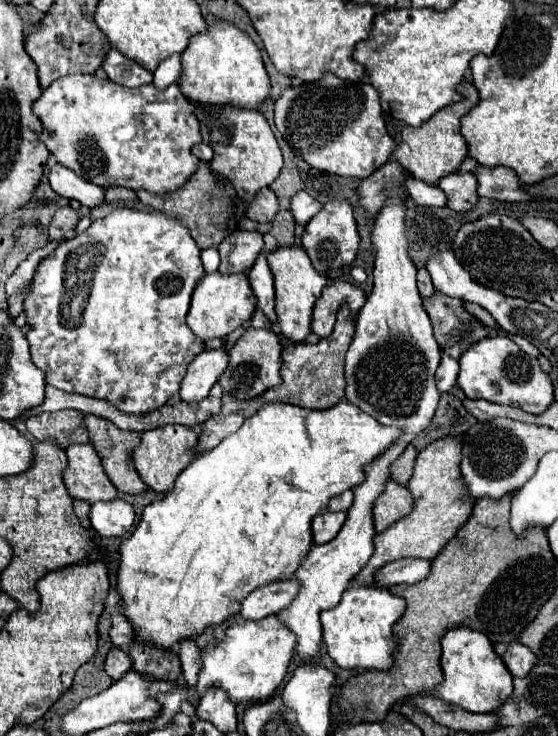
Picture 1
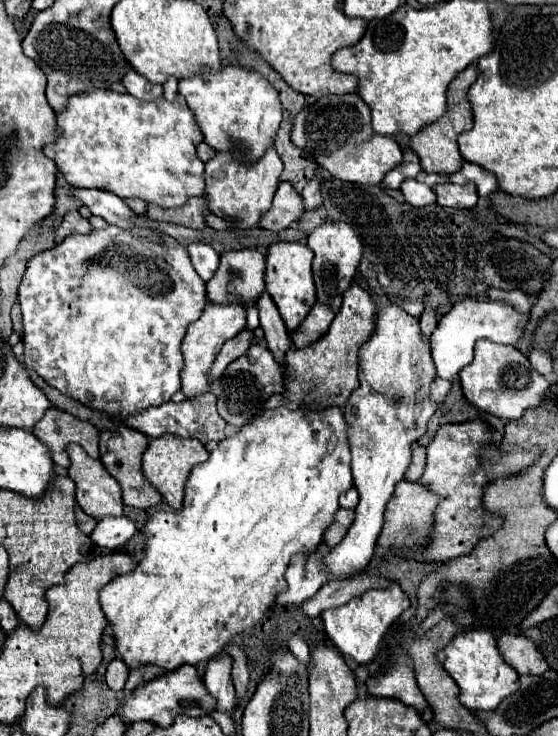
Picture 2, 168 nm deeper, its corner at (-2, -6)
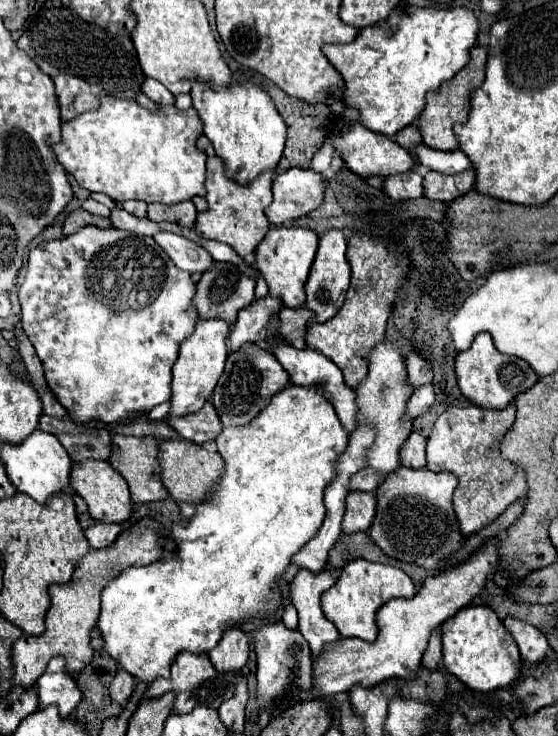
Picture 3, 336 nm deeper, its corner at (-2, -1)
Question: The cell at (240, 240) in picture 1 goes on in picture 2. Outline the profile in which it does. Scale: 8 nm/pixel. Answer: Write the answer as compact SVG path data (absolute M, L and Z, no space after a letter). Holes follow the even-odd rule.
M239 248L221 254L221 264L215 276L207 282L209 300L229 300L229 296L241 296L241 300L253 302L263 290L265 256L257 248Z

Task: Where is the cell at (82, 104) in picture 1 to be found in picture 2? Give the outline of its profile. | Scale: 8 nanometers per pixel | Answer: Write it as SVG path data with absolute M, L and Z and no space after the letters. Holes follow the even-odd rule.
M113 90L77 92L69 96L65 108L57 112L57 126L61 128L61 134L53 144L47 144L43 152L75 188L107 190L119 198L141 198L147 204L157 204L161 208L177 208L185 204L187 198L205 194L203 162L195 152L197 144L203 142L203 132L181 94L177 94L175 102L167 102L165 98L145 102L131 94L119 94Z

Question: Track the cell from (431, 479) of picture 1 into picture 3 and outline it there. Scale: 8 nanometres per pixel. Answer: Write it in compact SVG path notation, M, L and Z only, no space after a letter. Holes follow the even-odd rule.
M509 403L507 409L501 411L489 411L489 409L481 409L477 405L469 405L469 407L449 407L447 411L443 411L439 415L439 419L435 421L433 433L427 439L427 469L433 471L451 471L457 475L459 485L455 489L455 497L453 497L453 507L459 519L459 527L463 535L471 535L473 531L479 531L483 527L487 527L491 521L495 521L513 501L517 501L519 497L523 497L527 493L527 477L525 471L521 471L519 465L507 461L501 457L501 437L511 429L513 419L515 419L515 403Z

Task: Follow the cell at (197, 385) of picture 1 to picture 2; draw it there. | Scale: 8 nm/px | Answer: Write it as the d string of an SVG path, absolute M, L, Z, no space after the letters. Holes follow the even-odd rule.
M243 330L243 332L239 332L233 340L227 340L227 344L221 348L221 352L217 354L213 366L211 366L209 372L207 372L209 382L217 380L217 378L223 374L223 370L225 370L233 360L237 360L239 356L243 356L243 354L247 352L247 348L251 346L251 336L253 336L253 334L251 334L249 330Z

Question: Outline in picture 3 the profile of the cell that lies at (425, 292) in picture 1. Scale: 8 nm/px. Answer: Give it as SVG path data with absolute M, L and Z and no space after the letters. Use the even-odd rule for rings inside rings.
M411 351L405 359L405 365L407 365L407 381L409 381L409 387L413 389L419 389L427 383L431 383L433 379L433 373L431 373L431 367L429 363L419 357L415 351Z

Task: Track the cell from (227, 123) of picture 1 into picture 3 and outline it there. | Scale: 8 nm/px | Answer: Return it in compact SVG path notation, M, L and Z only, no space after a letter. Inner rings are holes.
M209 157L207 159L207 211L201 211L197 215L195 223L195 233L199 239L211 239L211 241L221 241L231 245L239 257L245 257L255 251L255 247L261 243L269 229L269 221L265 217L265 207L271 205L273 195L271 195L271 181L273 173L261 173L253 183L247 187L237 185L229 177L225 177L223 171L223 161L219 157Z

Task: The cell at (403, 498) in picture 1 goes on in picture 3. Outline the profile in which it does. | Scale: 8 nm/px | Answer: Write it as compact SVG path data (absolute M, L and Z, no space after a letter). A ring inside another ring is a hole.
M399 467L387 479L377 487L377 513L375 519L367 531L369 539L391 559L397 559L401 563L411 563L419 565L423 569L437 569L439 563L459 551L465 545L465 537L457 525L457 517L453 511L453 491L457 487L457 477L449 471L431 471L431 469L409 469L409 467Z

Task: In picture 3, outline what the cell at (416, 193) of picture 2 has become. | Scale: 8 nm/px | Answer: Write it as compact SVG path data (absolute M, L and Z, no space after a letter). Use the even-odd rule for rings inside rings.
M415 171L385 177L383 189L393 199L417 199L423 197L423 177Z

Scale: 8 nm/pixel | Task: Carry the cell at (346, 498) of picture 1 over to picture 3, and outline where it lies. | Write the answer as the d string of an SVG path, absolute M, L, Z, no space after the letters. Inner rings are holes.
M369 467L351 477L351 491L375 491L377 485L379 485L379 473L369 471Z

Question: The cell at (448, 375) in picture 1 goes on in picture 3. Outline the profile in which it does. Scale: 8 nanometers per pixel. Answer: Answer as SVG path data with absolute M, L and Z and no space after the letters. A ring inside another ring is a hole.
M425 385L417 391L413 391L413 395L409 397L409 403L407 403L407 413L405 413L405 419L415 419L417 415L425 413L435 401L435 393L433 393L433 385Z

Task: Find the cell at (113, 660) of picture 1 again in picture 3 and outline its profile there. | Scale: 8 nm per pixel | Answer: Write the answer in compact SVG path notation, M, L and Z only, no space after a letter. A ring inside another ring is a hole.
M119 669L113 683L111 683L111 689L109 689L111 699L115 703L119 703L121 707L125 707L125 703L129 701L129 695L133 693L133 689L135 689L135 677L131 677L127 671Z

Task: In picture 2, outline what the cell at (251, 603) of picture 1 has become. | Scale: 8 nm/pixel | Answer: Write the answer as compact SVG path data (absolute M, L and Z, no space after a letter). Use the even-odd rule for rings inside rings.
M321 544L317 548L317 556L309 556L309 560L293 560L295 568L287 568L285 572L285 580L289 588L275 598L277 606L299 606L309 596L317 594L317 590L327 582L325 576L317 572L317 560L321 560L325 552L329 552L329 548Z

